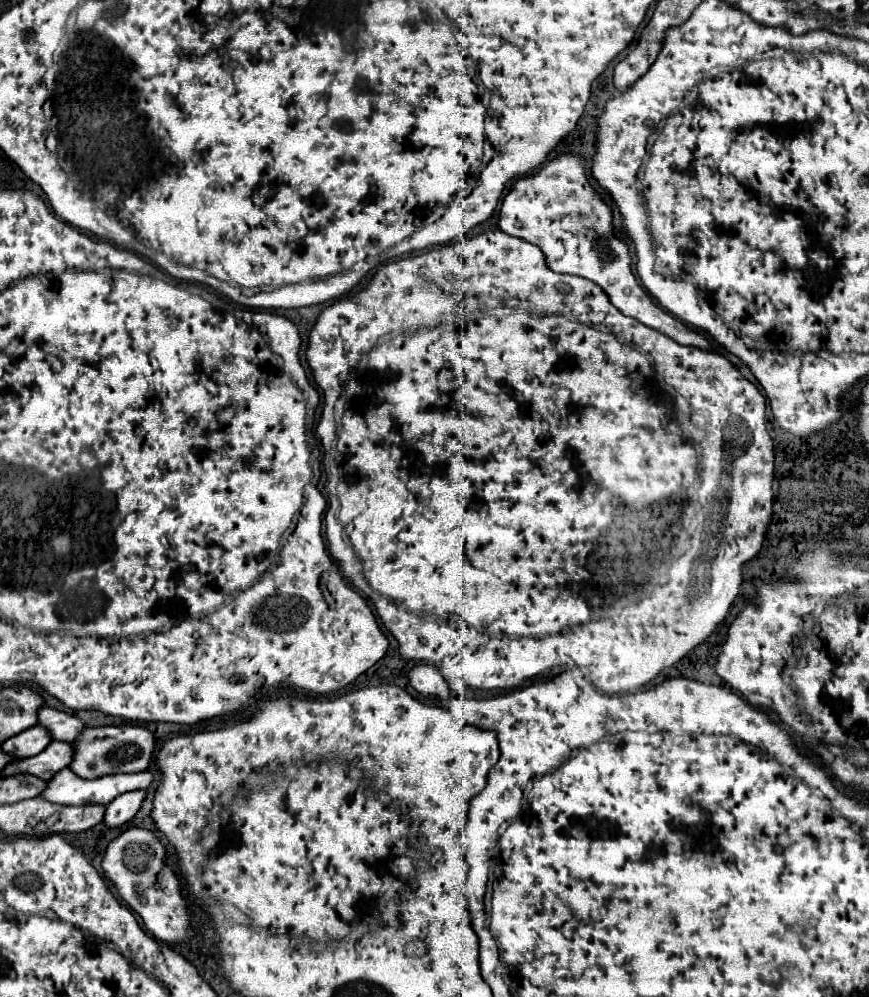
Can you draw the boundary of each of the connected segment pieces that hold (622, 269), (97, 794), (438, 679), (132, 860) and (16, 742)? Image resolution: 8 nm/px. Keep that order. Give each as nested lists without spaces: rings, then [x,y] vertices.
[[[563,154],[549,160],[537,174],[515,182],[513,190],[503,198],[499,228],[505,234],[537,244],[553,272],[577,274],[599,284],[607,292],[611,304],[615,304],[625,316],[631,316],[649,328],[673,336],[679,344],[711,350],[703,336],[689,330],[677,318],[659,308],[653,298],[639,286],[631,270],[629,248],[625,242],[613,236],[611,220],[613,216],[609,206],[603,204],[603,200],[587,182],[583,160],[573,154]]]
[[[63,768],[63,772],[57,772],[57,776],[53,776],[47,782],[47,788],[45,788],[45,792],[41,792],[41,798],[43,800],[49,800],[53,804],[63,804],[63,806],[85,806],[85,804],[101,804],[101,806],[107,806],[119,794],[133,792],[133,790],[145,790],[151,784],[151,780],[153,780],[151,772],[111,774],[111,776],[97,778],[97,780],[83,780],[77,774],[69,772],[69,768]]]
[[[417,664],[411,672],[409,672],[409,682],[411,686],[423,694],[423,696],[435,696],[439,700],[449,698],[449,684],[445,682],[445,678],[439,674],[439,670],[435,670],[435,666],[429,664]]]
[[[129,828],[121,836],[109,842],[107,852],[101,862],[103,874],[113,882],[119,896],[135,910],[145,928],[161,942],[175,944],[191,938],[191,916],[187,912],[187,902],[179,892],[179,880],[171,866],[165,864],[165,848],[157,836],[143,828]]]
[[[31,726],[17,736],[11,736],[1,744],[1,750],[13,758],[29,758],[39,754],[51,742],[49,732],[43,726]]]

